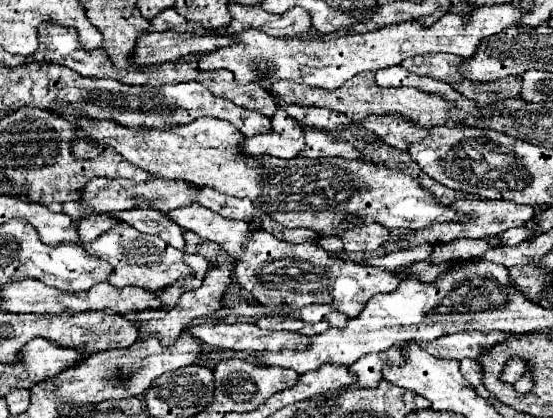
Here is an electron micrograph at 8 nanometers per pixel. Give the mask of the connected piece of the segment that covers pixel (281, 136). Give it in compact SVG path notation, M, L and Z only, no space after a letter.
M277 109L273 115L273 133L255 135L243 141L243 149L251 157L275 155L281 159L297 157L305 147L305 127L299 121L293 121L283 109Z

